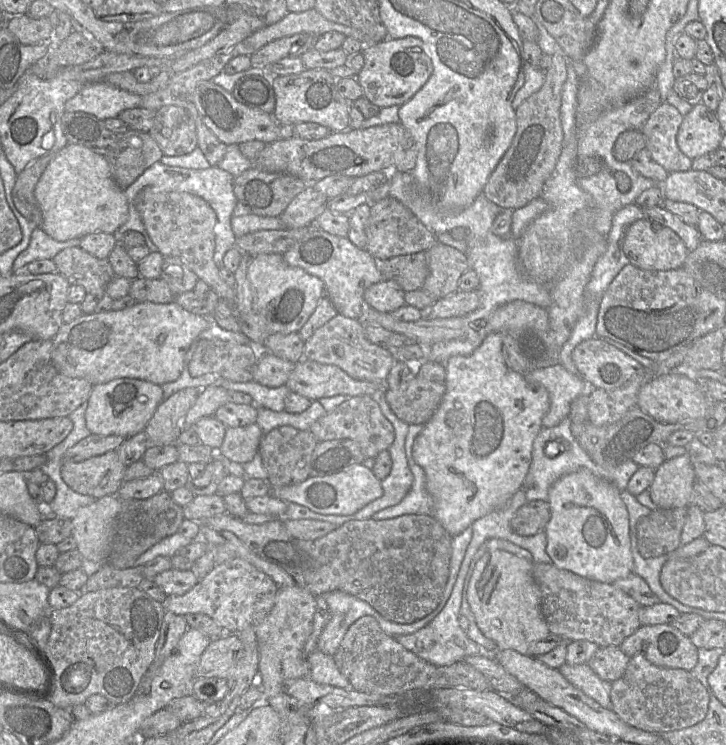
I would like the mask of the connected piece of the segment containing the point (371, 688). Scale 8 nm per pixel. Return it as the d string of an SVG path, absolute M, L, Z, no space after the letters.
M371 616L359 618L348 628L333 658L352 688L368 694L398 696L415 688L491 689L487 677L464 660L444 666L432 664L406 649L397 638L385 633Z

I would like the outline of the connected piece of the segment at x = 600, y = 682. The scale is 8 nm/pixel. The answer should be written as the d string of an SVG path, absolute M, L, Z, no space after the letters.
M564 663L558 670L576 688L594 699L602 707L611 709L612 682L601 679L587 663L579 665Z

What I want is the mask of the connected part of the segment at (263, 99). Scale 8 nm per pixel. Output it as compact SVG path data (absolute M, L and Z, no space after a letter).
M247 75L237 81L233 97L245 106L271 114L274 112L276 97L272 84L260 75Z

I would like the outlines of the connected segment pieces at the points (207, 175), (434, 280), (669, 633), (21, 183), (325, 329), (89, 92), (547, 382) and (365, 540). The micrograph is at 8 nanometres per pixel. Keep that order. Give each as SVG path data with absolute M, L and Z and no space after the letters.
M161 161L155 162L147 168L126 190L126 198L129 203L128 220L120 226L113 234L118 242L122 242L127 231L137 231L142 235L148 235L142 219L134 205L136 195L144 188L151 187L158 192L187 192L204 199L216 214L215 249L214 261L217 266L223 267L223 258L227 251L235 245L236 236L231 229L233 211L238 201L233 191L234 176L229 172L217 167L210 166L206 169L190 169L178 166L169 166Z
M439 242L426 254L429 273L421 289L435 301L456 292L461 275L470 268L467 254Z
M669 624L640 626L619 648L632 658L643 655L664 668L691 671L698 662L698 649L690 638Z
M46 154L28 164L17 175L17 180L12 189L12 199L16 209L37 227L40 227L43 222L43 214L35 197L35 188L54 154Z
M337 313L305 342L303 359L336 365L356 380L386 385L386 379L397 358L385 345L370 342L364 330L365 326L358 319Z
M99 80L84 84L75 96L65 103L65 111L82 111L105 120L118 117L123 110L140 107L141 101L142 96Z
M561 364L539 367L530 371L526 379L529 383L544 387L549 394L550 407L542 420L543 427L553 427L568 417L572 401L580 395L591 395L596 387L577 376L568 372Z
M224 513L199 523L234 533L253 553L285 570L298 587L315 597L339 590L369 603L385 619L396 623L412 623L433 612L449 578L453 537L432 514L406 514L385 520L350 520L315 540L291 536L285 527L285 519L281 517L263 524L250 524Z

